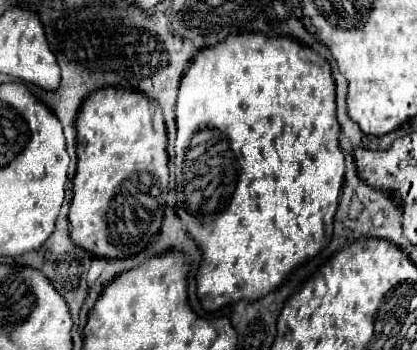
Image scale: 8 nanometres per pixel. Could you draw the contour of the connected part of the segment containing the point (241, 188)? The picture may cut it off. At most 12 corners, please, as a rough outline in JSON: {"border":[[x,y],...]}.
{"border":[[290,37],[202,49],[176,215],[204,311],[332,237],[330,65]]}

